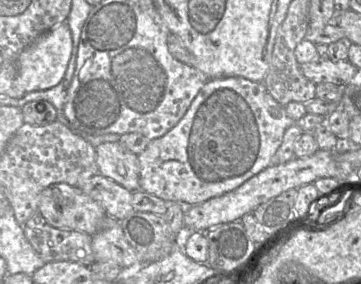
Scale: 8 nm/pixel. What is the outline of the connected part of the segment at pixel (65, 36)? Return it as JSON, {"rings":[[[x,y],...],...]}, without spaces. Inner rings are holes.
{"rings":[[[66,22],[60,23],[29,44],[17,60],[16,83],[26,93],[47,90],[63,78],[72,51],[72,35]]]}

